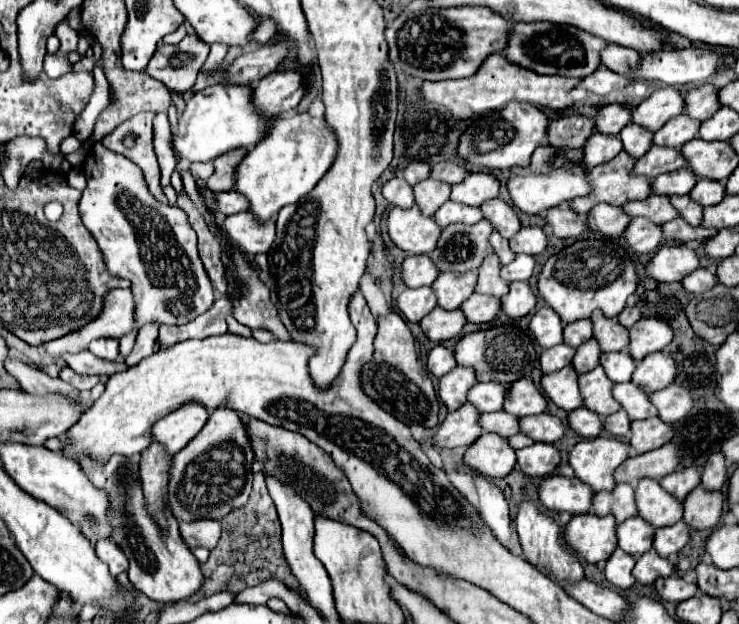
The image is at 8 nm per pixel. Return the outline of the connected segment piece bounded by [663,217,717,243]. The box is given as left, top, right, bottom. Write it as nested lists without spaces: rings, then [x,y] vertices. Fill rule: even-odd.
[[[677,217],[677,219],[673,219],[673,221],[667,221],[665,225],[663,225],[663,233],[667,235],[667,237],[675,237],[677,241],[681,241],[681,243],[687,243],[687,241],[695,241],[695,239],[711,239],[715,233],[717,233],[717,229],[707,229],[707,227],[703,227],[703,225],[699,225],[699,227],[693,227],[693,225],[689,225],[683,217]]]

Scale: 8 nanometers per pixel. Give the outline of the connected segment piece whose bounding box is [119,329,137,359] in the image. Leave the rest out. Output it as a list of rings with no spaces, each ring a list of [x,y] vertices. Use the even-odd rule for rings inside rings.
[[[133,329],[129,335],[125,335],[125,337],[119,339],[119,351],[121,351],[121,357],[123,357],[123,359],[131,353],[133,343],[135,343],[135,335],[137,335],[137,329]]]

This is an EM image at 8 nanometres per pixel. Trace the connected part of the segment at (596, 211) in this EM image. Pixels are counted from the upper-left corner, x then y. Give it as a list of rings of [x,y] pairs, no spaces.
[[[599,203],[589,211],[589,229],[605,237],[621,237],[629,225],[629,217],[617,205]]]

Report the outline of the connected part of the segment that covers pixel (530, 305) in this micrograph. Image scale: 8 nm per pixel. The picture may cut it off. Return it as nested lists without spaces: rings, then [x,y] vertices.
[[[513,281],[511,291],[505,297],[501,297],[501,305],[509,317],[513,317],[513,319],[525,317],[529,311],[535,309],[537,295],[533,293],[533,289],[527,281]]]

